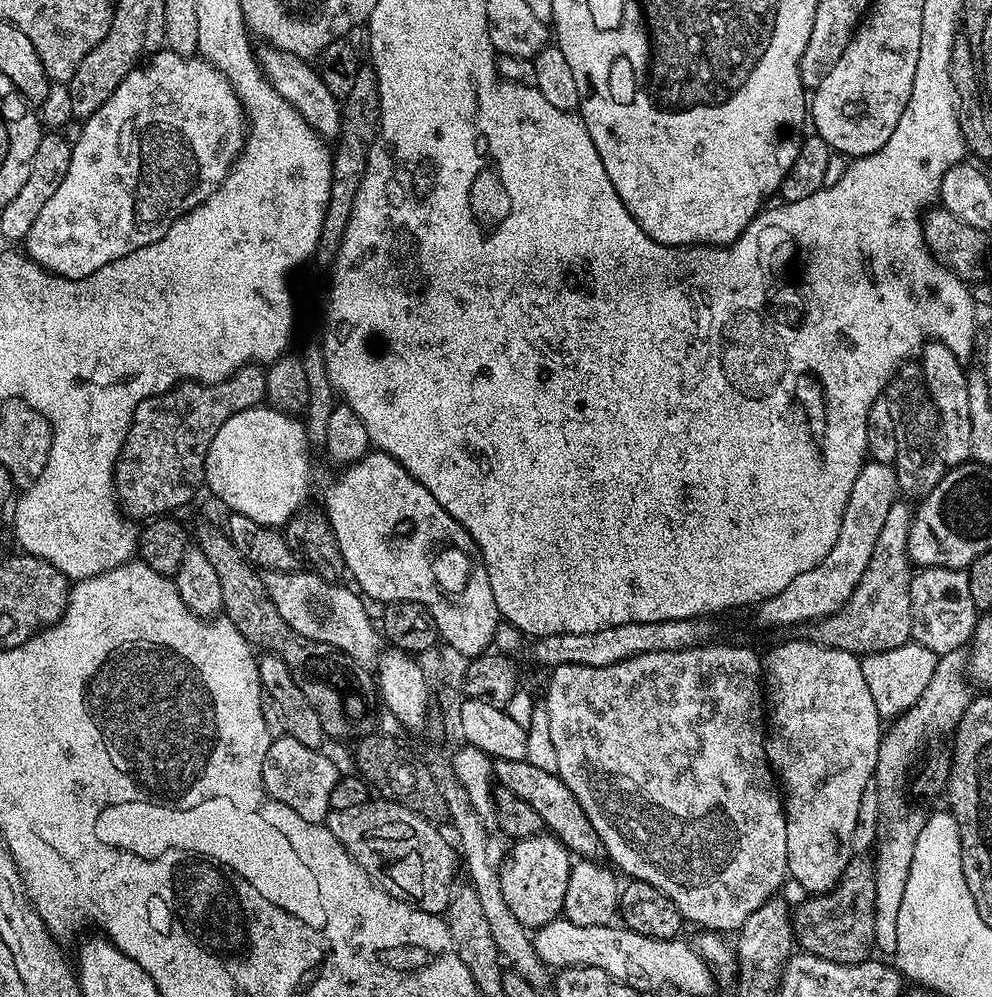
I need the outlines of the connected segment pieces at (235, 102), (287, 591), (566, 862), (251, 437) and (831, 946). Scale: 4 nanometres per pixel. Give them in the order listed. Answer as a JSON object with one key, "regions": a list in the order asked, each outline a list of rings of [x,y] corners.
{"regions":[[[[167,50],[153,53],[150,58],[143,61],[142,66],[137,66],[132,72],[126,74],[121,84],[110,94],[110,98],[102,103],[101,108],[93,116],[85,119],[82,126],[84,129],[81,130],[80,137],[72,144],[70,170],[66,170],[66,178],[62,178],[62,186],[58,186],[58,190],[52,195],[50,202],[46,202],[46,206],[42,206],[38,218],[34,218],[34,226],[30,226],[26,237],[26,245],[28,244],[26,255],[35,264],[45,268],[47,272],[52,272],[67,280],[86,278],[90,274],[102,270],[102,266],[106,266],[134,250],[150,246],[150,242],[158,242],[158,238],[162,238],[162,234],[166,234],[166,230],[170,230],[170,226],[179,216],[194,210],[194,206],[198,206],[206,198],[210,198],[210,194],[214,194],[214,190],[218,190],[220,183],[228,177],[232,163],[243,150],[246,135],[244,107],[234,94],[230,81],[210,61],[199,55],[183,56]]],[[[268,570],[263,573],[264,588],[278,614],[282,614],[284,621],[307,640],[334,648],[360,667],[371,669],[380,659],[382,636],[364,609],[365,601],[351,587],[343,588],[343,583],[323,580],[317,572],[311,570],[300,571]]],[[[551,834],[528,836],[511,845],[508,857],[499,861],[502,898],[510,906],[510,914],[522,922],[527,930],[546,926],[563,913],[566,898],[566,882],[570,882],[570,870],[574,863],[564,844]]],[[[271,406],[247,408],[226,418],[218,434],[214,434],[210,450],[206,450],[204,482],[207,491],[212,491],[228,510],[246,514],[246,518],[254,518],[254,522],[268,528],[279,529],[305,507],[304,499],[312,488],[312,451],[308,429],[297,417],[287,416]]],[[[853,855],[840,883],[831,892],[813,895],[800,909],[795,909],[792,918],[795,943],[813,956],[821,956],[839,964],[861,964],[863,960],[869,959],[878,944],[875,881],[875,863],[867,855]]]]}

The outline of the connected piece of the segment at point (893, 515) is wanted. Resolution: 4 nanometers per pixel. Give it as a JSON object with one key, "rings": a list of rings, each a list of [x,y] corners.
{"rings":[[[897,498],[886,513],[886,523],[878,542],[874,542],[874,554],[866,574],[858,582],[854,594],[834,614],[815,621],[811,625],[810,639],[834,650],[853,652],[861,658],[869,652],[885,652],[912,640],[912,615],[910,614],[910,582],[914,565],[908,556],[908,535],[914,515],[913,505],[904,498]]]}

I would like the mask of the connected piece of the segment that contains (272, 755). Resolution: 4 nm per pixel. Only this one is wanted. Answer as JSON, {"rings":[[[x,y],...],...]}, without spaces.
{"rings":[[[280,734],[273,739],[270,750],[266,750],[266,762],[262,762],[262,782],[269,796],[290,806],[290,810],[294,810],[294,814],[300,815],[301,818],[306,818],[306,822],[315,824],[324,824],[327,821],[330,811],[330,790],[334,790],[337,780],[342,775],[341,769],[336,769],[335,762],[326,753],[327,751],[318,748],[302,746],[302,742],[298,742],[290,735]]]}

